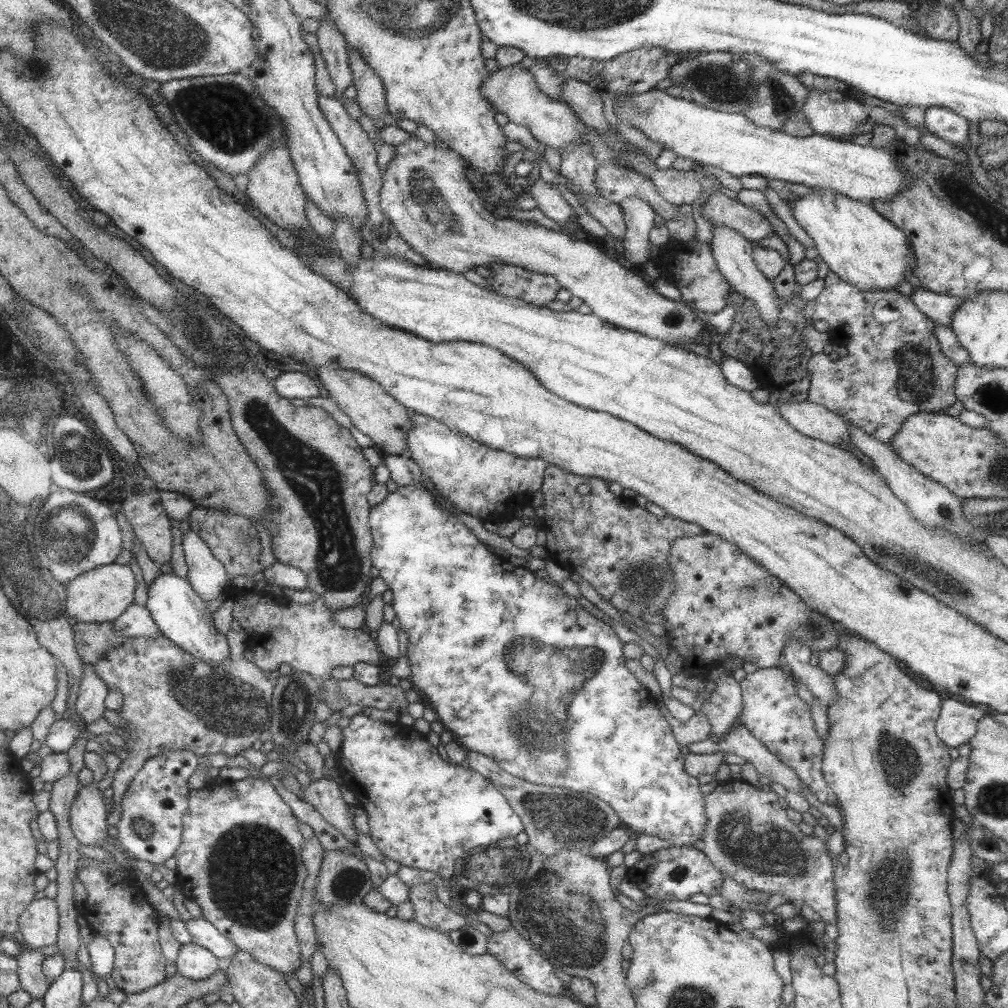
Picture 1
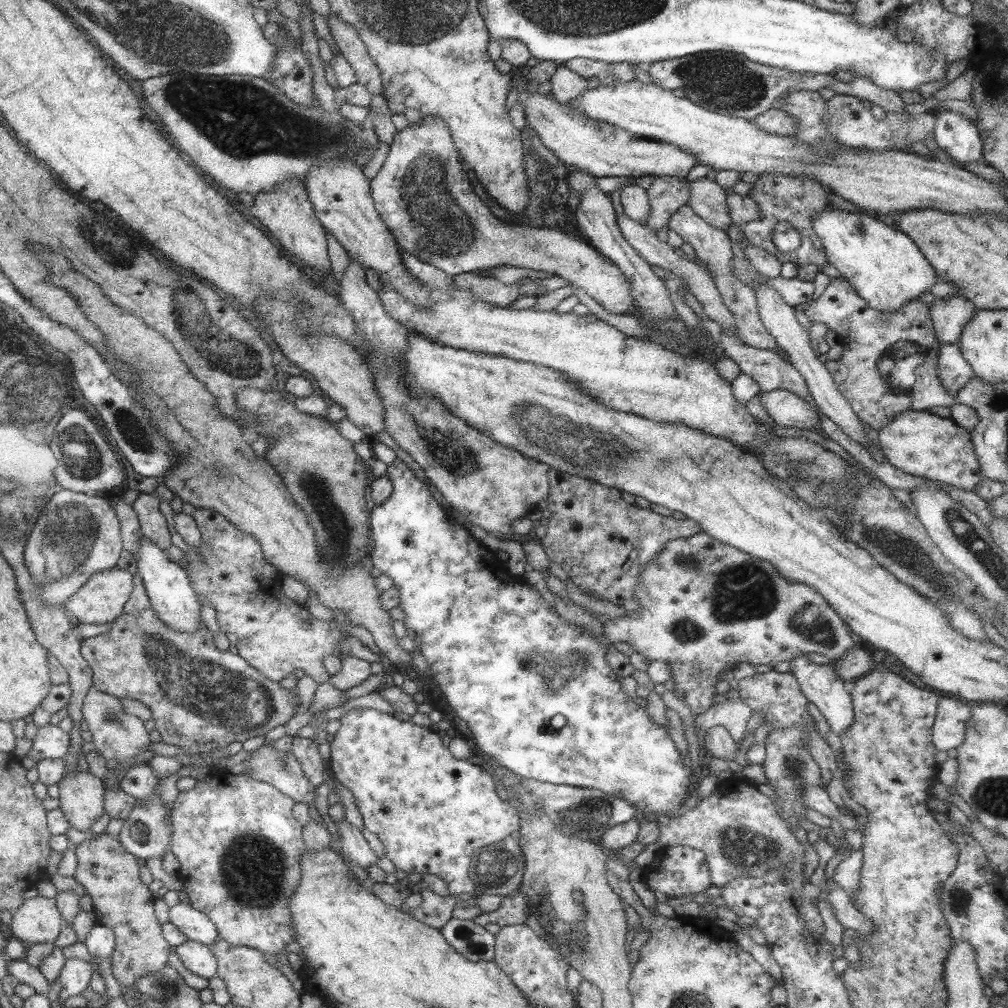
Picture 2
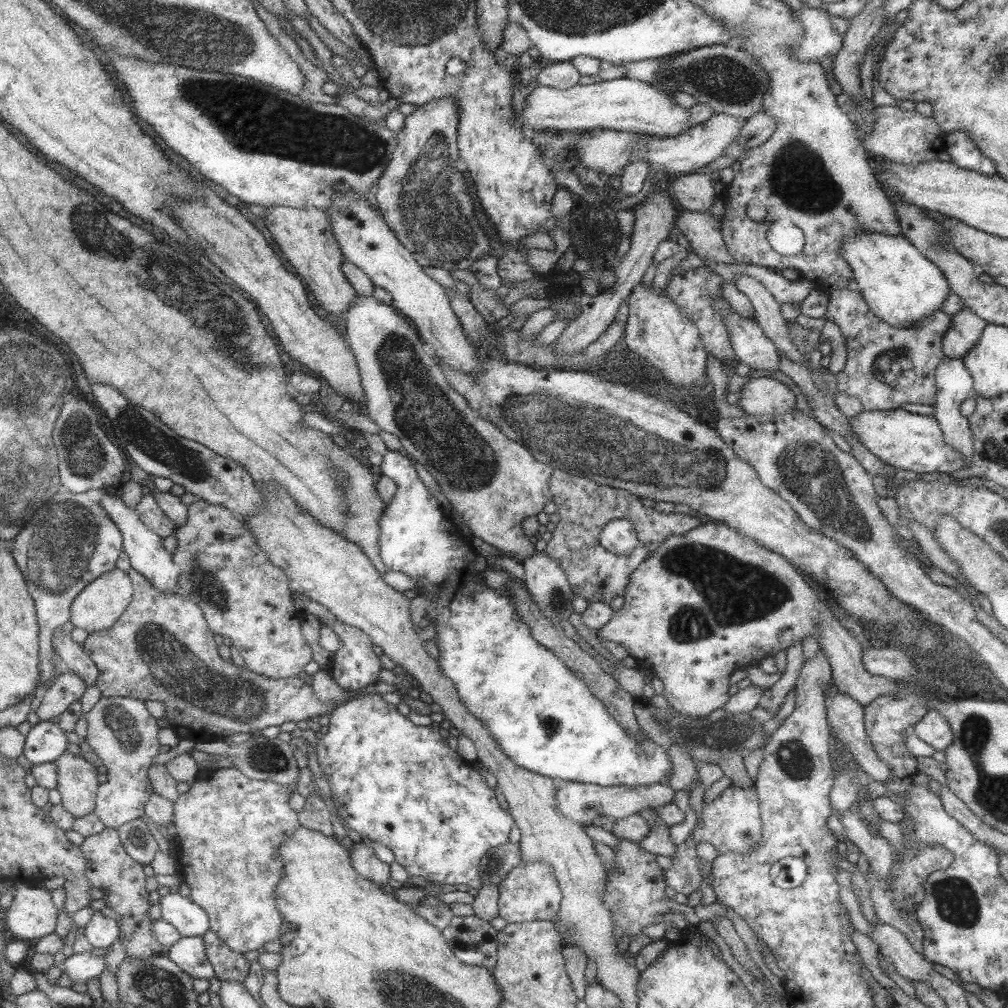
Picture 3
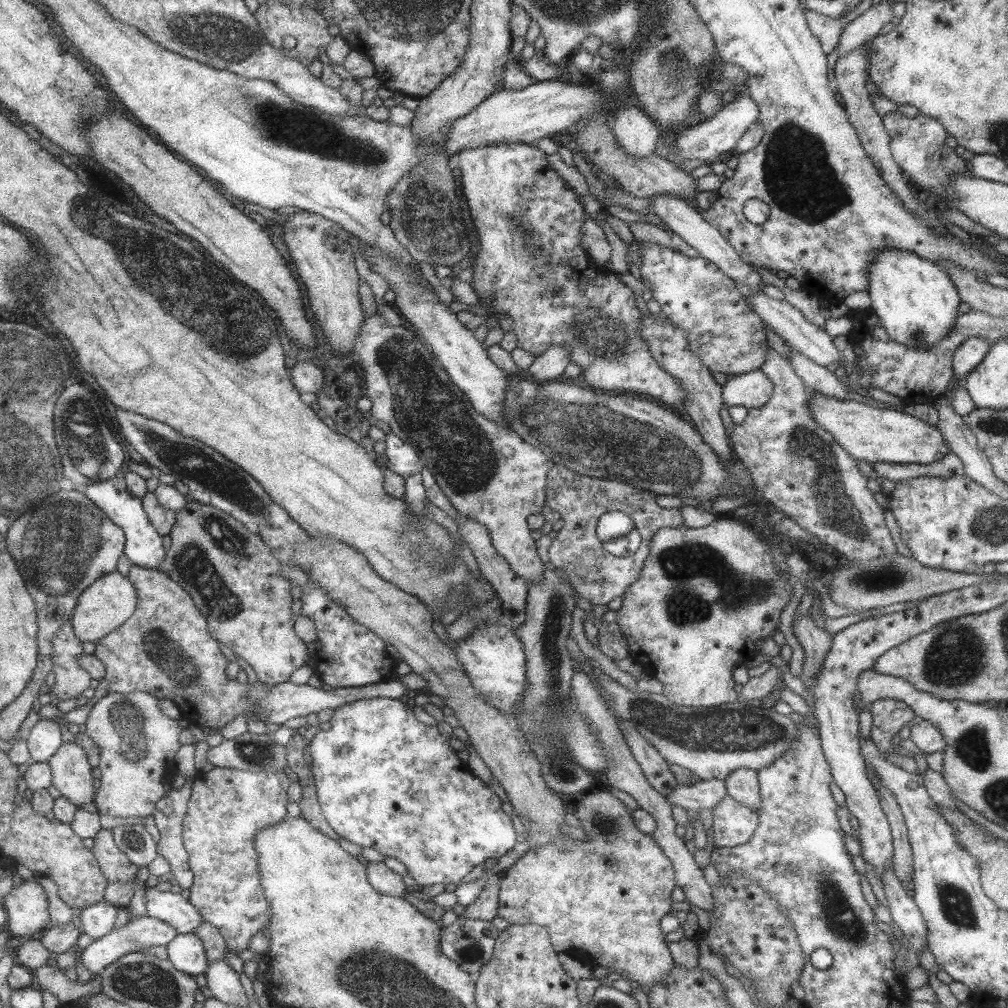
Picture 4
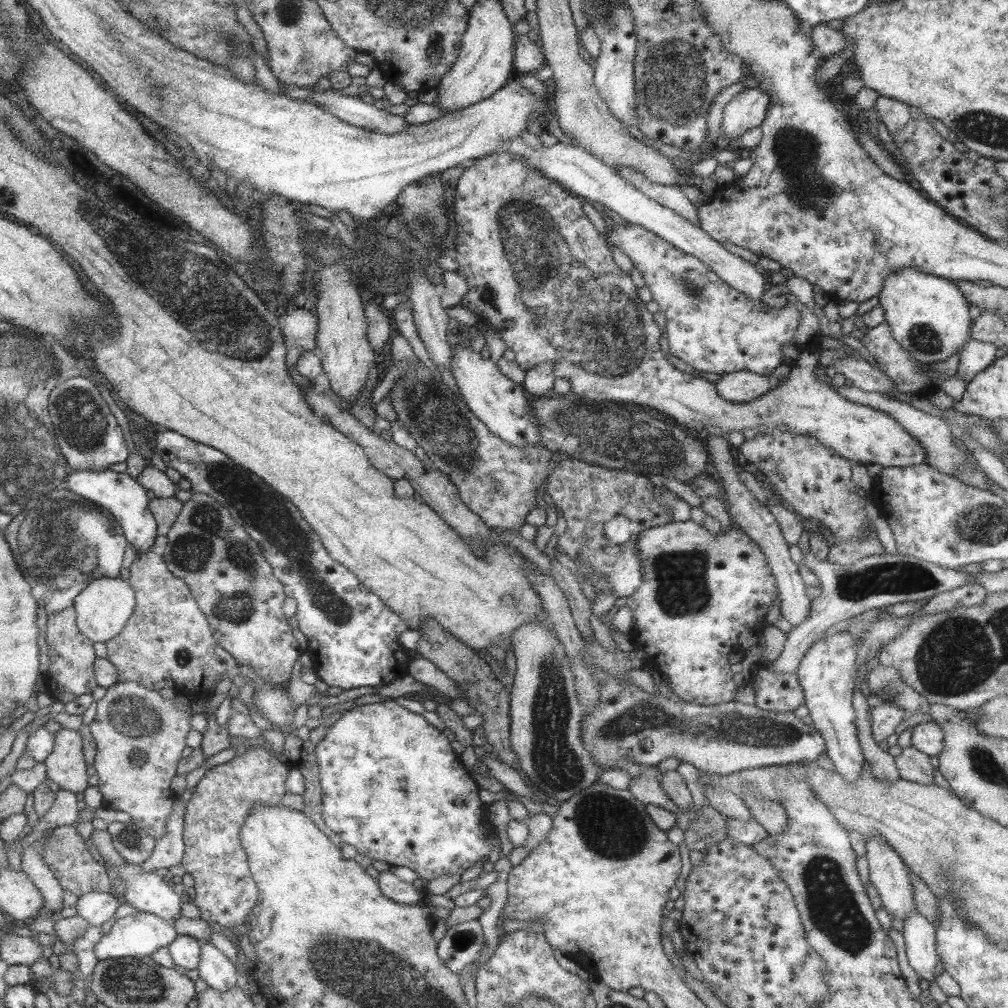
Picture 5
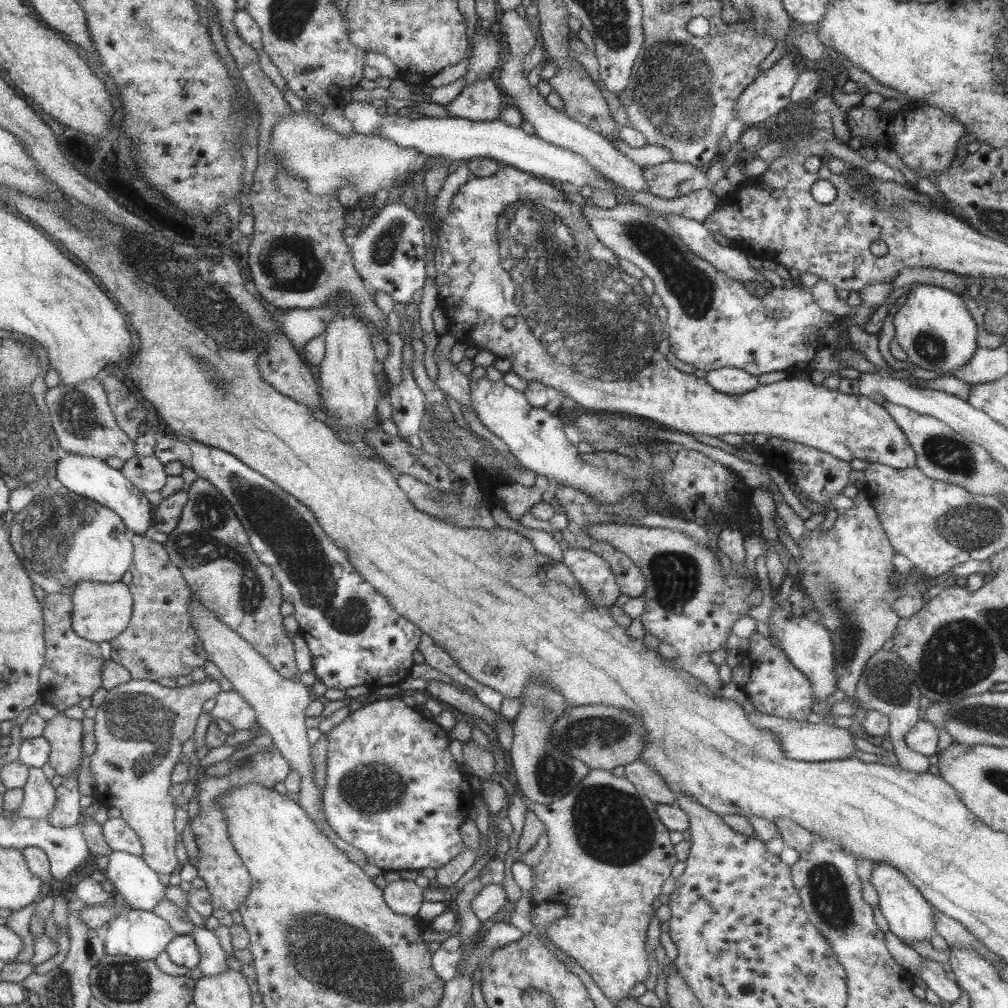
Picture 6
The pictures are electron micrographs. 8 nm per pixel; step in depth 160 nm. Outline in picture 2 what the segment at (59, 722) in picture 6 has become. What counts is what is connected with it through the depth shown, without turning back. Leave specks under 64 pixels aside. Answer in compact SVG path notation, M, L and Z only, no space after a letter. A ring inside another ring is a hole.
M90 770L67 774L58 784L60 791L60 809L66 814L68 823L77 831L88 832L106 813L106 789L104 780L95 776Z

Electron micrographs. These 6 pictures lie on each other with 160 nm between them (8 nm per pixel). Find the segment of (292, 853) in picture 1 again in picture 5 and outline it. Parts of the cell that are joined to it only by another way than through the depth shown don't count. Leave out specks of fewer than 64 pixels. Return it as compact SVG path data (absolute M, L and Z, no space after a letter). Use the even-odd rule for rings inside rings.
M261 745L252 746L245 755L234 756L226 764L213 767L205 772L193 788L193 795L188 800L184 841L186 853L182 860L184 870L194 876L197 896L194 905L199 908L200 916L212 925L225 926L225 928L239 928L247 924L252 910L260 903L260 889L249 864L248 852L242 843L241 831L257 806L279 806L283 796L288 793L286 782L291 767L283 763L279 757L269 754Z

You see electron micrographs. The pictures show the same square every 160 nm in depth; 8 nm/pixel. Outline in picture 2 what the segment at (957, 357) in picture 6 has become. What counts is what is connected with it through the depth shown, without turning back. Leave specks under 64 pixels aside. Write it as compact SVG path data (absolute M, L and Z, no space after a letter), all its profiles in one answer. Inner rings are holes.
M829 208L817 212L812 231L821 241L827 261L840 276L864 298L871 308L879 312L893 312L917 299L917 295L930 291L938 282L932 268L919 246L905 233L892 225L860 213Z

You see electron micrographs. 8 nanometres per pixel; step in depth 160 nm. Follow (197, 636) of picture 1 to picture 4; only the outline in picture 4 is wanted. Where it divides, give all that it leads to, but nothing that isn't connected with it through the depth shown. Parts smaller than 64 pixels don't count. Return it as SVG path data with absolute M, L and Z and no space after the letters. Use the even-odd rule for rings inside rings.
M115 477L97 484L90 484L84 488L85 490L83 492L85 492L117 526L124 528L126 534L125 555L131 564L164 572L168 550L165 550L165 546L163 546L163 536L157 532L152 521L149 520L148 512L144 509L144 501L131 494L125 477Z

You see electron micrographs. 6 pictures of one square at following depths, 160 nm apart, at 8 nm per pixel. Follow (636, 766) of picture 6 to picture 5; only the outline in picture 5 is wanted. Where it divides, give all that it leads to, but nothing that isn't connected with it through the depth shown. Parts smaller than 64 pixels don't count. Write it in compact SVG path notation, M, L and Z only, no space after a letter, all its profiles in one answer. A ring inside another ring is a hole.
M669 758L655 766L642 766L640 774L631 778L627 790L645 805L653 805L677 813L678 806L667 798L656 776L665 771L675 771L681 761Z

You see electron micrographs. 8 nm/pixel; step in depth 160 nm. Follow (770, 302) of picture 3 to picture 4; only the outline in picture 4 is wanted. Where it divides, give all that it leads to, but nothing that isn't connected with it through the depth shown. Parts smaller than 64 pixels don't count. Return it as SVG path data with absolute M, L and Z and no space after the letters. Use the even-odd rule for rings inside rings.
M654 195L651 197L650 208L652 213L659 217L675 236L679 237L682 242L685 242L691 248L694 248L698 252L699 257L704 257L705 260L716 264L716 268L727 274L729 278L732 278L738 287L745 285L749 289L760 289L759 285L762 279L759 274L754 272L751 265L741 262L735 249L728 244L717 229L714 229L710 224L705 223L701 219L699 212L688 201L671 197L670 195ZM795 349L789 351L788 361L796 375L804 381L806 388L812 388L825 397L837 400L844 400L843 398L849 392L839 383L833 373L827 371L825 367L815 364Z

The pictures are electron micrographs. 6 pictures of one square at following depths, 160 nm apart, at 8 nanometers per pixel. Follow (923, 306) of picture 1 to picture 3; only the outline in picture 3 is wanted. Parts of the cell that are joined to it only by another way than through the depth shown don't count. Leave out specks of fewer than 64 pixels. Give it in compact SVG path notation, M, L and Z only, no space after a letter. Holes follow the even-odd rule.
M962 307L951 315L951 327L945 331L942 340L944 356L947 358L962 358L976 343L986 321L978 317L969 307Z

